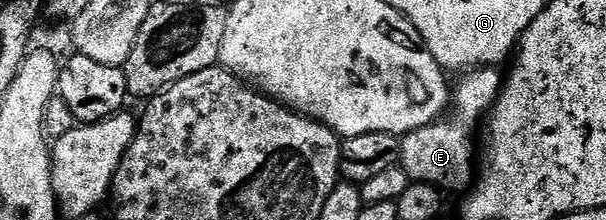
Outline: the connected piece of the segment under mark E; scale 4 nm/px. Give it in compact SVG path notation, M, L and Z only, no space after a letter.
M474 68L469 72L463 73L461 75L462 83L459 84L458 90L453 91L452 94L452 105L449 107L448 113L439 118L436 122L429 122L426 126L421 126L419 130L411 130L409 134L405 135L401 139L402 143L402 157L400 159L400 164L405 167L406 171L410 173L411 179L416 182L433 182L435 184L441 184L443 187L449 188L449 186L466 186L469 187L471 183L475 181L476 170L474 174L474 137L478 134L478 121L485 119L489 115L490 111L494 108L494 101L498 99L499 94L502 92L502 87L504 85L504 74L503 71L498 71L498 68Z

